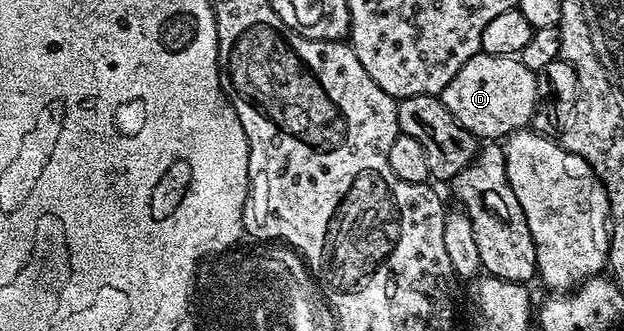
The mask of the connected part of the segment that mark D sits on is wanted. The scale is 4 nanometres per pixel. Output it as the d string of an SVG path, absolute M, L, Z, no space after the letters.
M480 51L461 67L459 74L455 74L455 78L451 78L445 88L440 89L439 99L473 136L485 142L497 142L513 132L530 127L533 112L537 109L537 77L538 73L527 70L527 66L523 66L517 56L492 56Z

